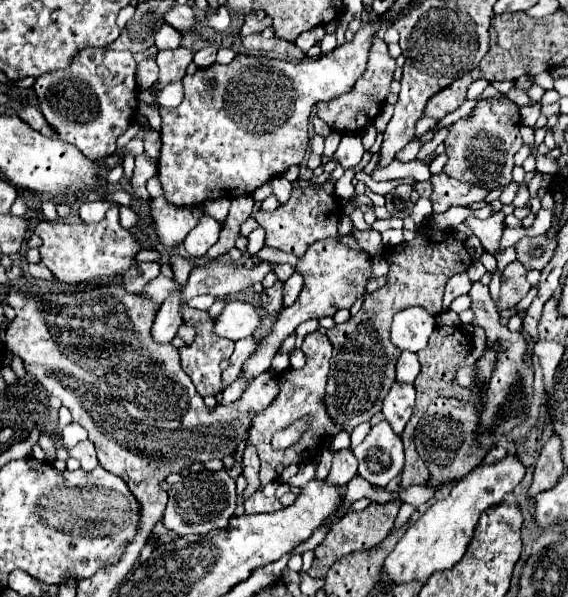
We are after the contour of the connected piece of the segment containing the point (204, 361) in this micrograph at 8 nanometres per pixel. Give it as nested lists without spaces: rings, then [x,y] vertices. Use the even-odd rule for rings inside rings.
[[[184,305],[184,323],[186,325],[196,325],[198,327],[198,335],[194,339],[194,343],[180,347],[180,359],[182,359],[182,369],[186,371],[186,375],[192,379],[192,383],[196,385],[196,391],[206,397],[206,395],[216,395],[222,391],[222,383],[220,383],[220,361],[228,359],[234,351],[234,343],[228,339],[220,339],[216,335],[212,335],[212,323],[214,319],[208,317],[206,311],[196,311],[190,309],[188,305]]]

